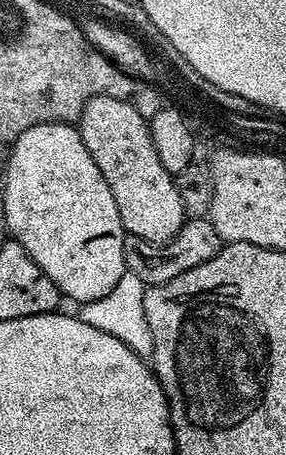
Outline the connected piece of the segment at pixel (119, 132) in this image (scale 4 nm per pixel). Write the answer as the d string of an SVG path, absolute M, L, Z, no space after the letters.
M112 96L89 98L76 125L84 140L84 148L88 148L92 160L96 160L100 176L108 180L108 188L112 188L112 200L116 200L116 212L120 212L123 231L129 237L157 243L167 242L176 237L187 219L186 209L180 200L175 175L170 174L168 168L160 164L160 156L156 156L156 144L152 144L150 123L136 112L133 101Z

